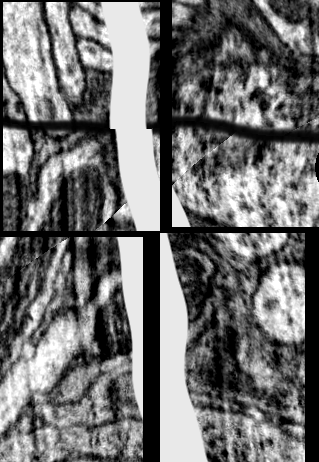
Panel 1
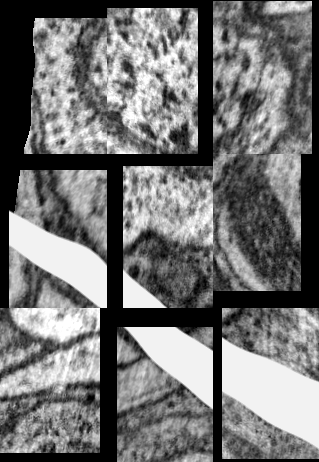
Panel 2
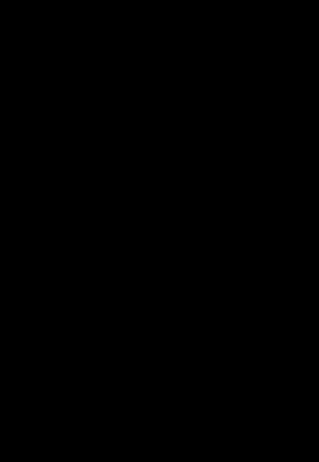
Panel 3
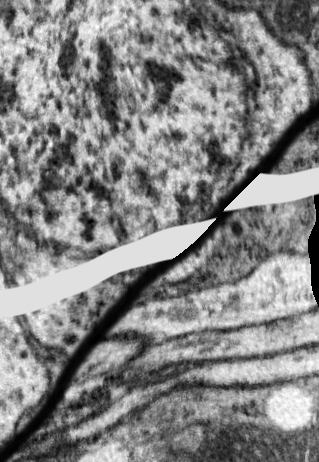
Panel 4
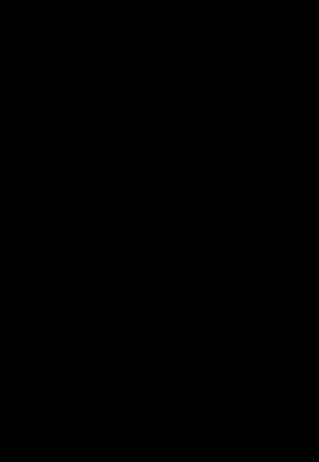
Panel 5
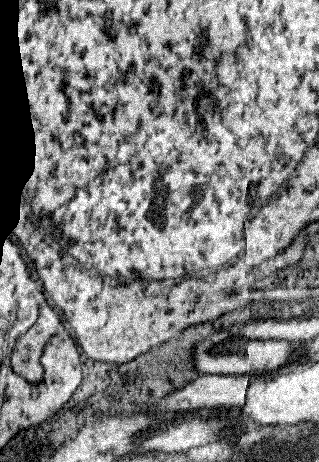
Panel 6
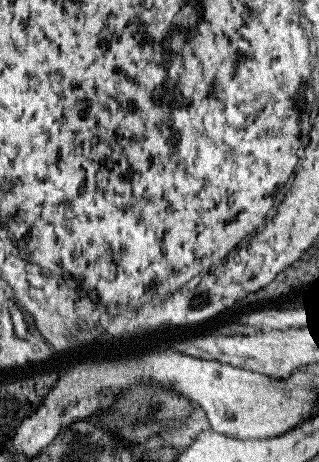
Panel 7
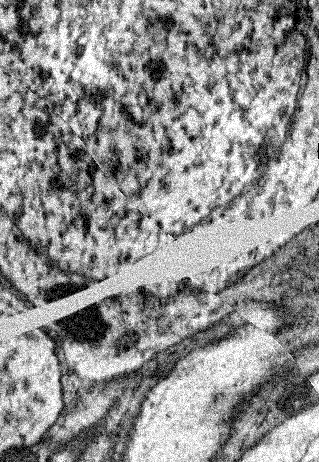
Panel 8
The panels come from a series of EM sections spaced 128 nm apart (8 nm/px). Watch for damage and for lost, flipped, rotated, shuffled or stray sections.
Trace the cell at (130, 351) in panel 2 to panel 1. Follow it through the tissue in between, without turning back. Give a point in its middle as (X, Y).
(288, 308)

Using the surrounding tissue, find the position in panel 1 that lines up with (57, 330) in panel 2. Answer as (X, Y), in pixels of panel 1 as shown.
(252, 351)

